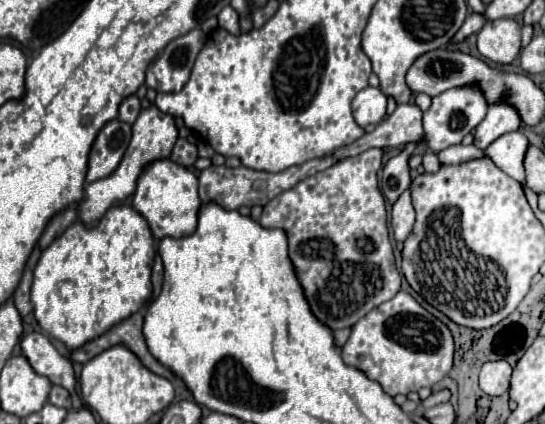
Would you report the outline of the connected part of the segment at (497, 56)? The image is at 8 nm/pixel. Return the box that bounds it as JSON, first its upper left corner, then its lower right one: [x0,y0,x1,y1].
[477,18,521,64]

